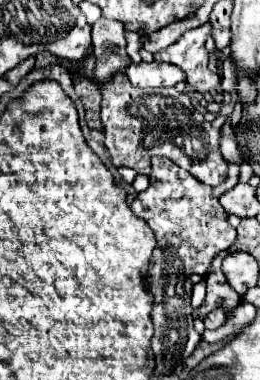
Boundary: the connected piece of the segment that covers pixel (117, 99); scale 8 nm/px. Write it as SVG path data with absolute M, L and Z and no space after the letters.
M118 73L104 89L102 89L102 125L104 125L104 145L110 153L110 159L116 167L130 167L140 175L150 173L150 159L154 155L168 157L178 167L192 173L204 185L220 185L228 179L228 163L220 153L220 127L224 117L220 115L214 121L206 121L200 111L194 109L190 97L186 93L176 91L176 87L162 89L136 89L130 85L124 73Z

